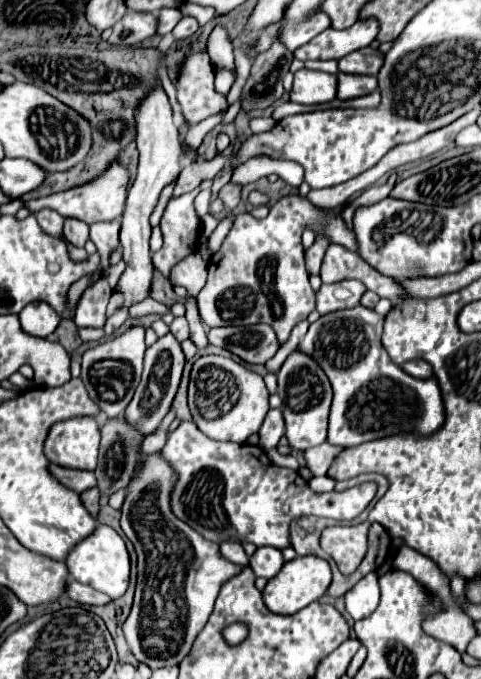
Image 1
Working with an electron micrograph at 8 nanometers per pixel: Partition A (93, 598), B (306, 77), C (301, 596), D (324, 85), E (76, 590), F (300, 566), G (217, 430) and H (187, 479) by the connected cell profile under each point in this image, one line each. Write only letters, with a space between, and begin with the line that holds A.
A E
B D
C F
G
H

